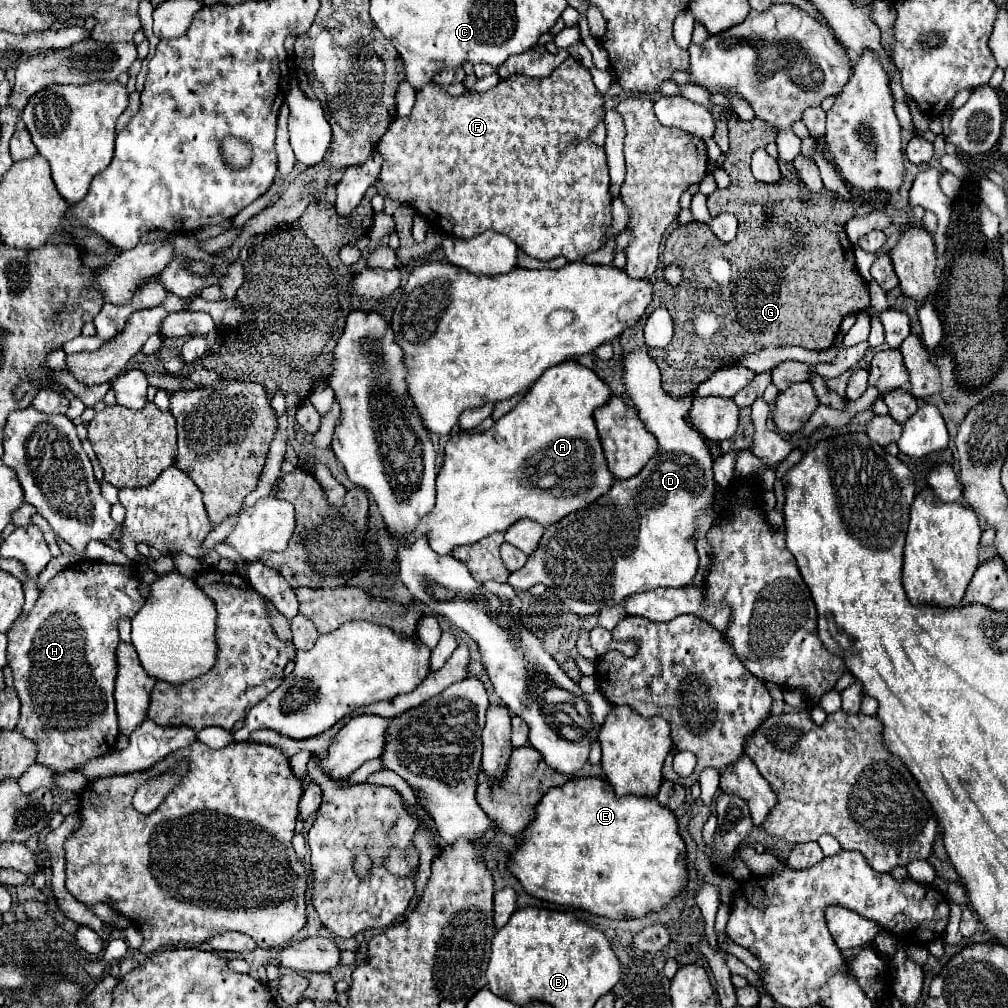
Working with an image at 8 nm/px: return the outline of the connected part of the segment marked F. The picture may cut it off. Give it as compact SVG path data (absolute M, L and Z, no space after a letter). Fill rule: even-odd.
M566 58L546 78L532 78L532 76L524 76L524 74L514 74L514 76L502 80L496 88L492 88L492 90L488 90L484 94L466 92L462 96L450 96L440 86L428 84L420 92L416 92L416 104L414 104L412 114L408 116L408 120L406 118L396 118L390 124L388 132L380 140L378 152L384 158L382 172L380 172L380 182L382 182L386 194L392 200L398 200L402 204L412 206L416 212L424 214L430 220L430 224L436 224L437 229L447 235L469 239L486 232L486 230L492 230L492 232L500 232L500 234L510 236L532 258L552 260L556 256L564 256L570 262L572 260L582 260L588 252L594 252L594 250L600 248L604 228L608 228L608 220L612 220L612 216L610 216L612 198L610 198L610 192L608 192L610 178L608 178L608 164L606 164L604 148L588 142L590 132L598 124L600 104L602 104L602 98L600 98L598 90L594 88L590 70L584 68L574 58Z

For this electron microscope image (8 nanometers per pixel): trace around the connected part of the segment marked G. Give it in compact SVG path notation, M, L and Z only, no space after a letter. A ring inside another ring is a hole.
M730 120L730 150L722 168L730 174L730 186L726 190L716 190L708 196L710 216L722 212L736 212L738 234L732 242L722 244L710 230L702 224L684 224L672 230L664 248L664 264L676 264L686 276L676 286L666 286L666 282L654 282L654 298L646 308L646 314L620 336L624 352L644 346L644 322L648 314L656 308L666 308L674 320L674 338L666 348L650 348L650 356L656 360L662 372L662 388L666 394L680 398L696 392L696 386L708 380L718 368L734 364L746 352L756 352L768 346L796 344L808 350L828 350L832 348L840 322L846 314L864 312L870 306L870 296L864 278L856 270L854 246L846 236L846 222L854 218L862 206L862 198L852 190L850 198L844 200L828 188L812 194L808 186L796 178L780 178L774 184L758 182L751 172L751 156L761 143L768 145L776 140L775 128L762 120ZM712 274L720 274L720 280L712 280Z

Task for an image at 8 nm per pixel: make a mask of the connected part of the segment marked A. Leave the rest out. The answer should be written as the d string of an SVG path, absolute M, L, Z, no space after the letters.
M568 360L560 366L548 368L526 392L520 404L504 414L490 430L462 430L454 434L444 448L444 464L436 478L436 506L420 522L420 528L410 536L410 542L420 534L428 534L434 552L450 554L454 546L474 544L492 532L504 532L520 518L530 518L548 526L604 496L614 482L614 476L606 468L594 424L594 410L610 398L612 390L592 370Z

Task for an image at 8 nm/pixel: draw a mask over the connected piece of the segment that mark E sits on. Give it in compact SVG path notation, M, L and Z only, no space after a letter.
M572 778L564 786L550 788L546 792L546 796L542 796L542 800L536 806L536 820L530 824L528 830L524 830L522 844L518 846L518 850L514 852L514 856L510 860L510 870L520 880L524 890L528 894L540 898L540 900L562 904L562 906L582 908L582 910L588 910L590 914L612 918L612 920L632 920L632 918L644 918L650 912L662 910L676 896L680 896L680 892L686 890L686 886L688 886L688 866L686 866L684 858L686 858L686 844L684 844L684 840L678 832L678 820L676 820L674 812L664 808L656 798L640 798L640 796L618 798L608 780L602 780L602 778Z

